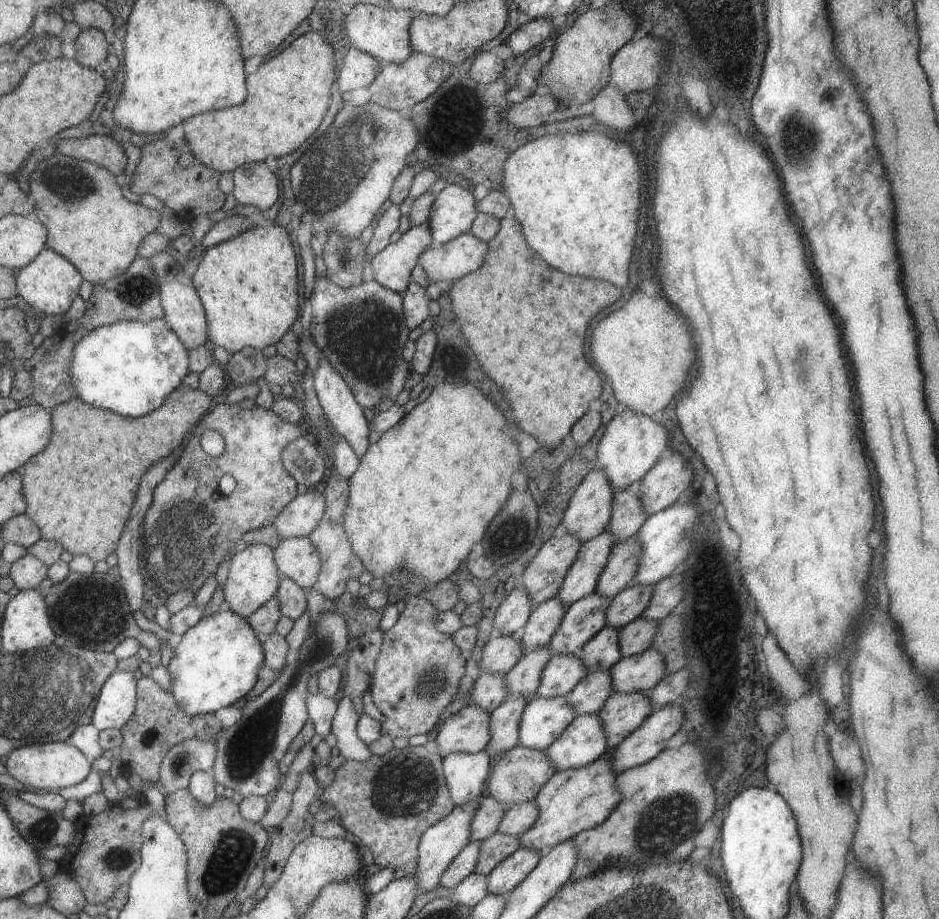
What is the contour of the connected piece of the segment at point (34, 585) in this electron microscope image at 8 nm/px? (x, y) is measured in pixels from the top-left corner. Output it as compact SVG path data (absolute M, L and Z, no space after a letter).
M26 553L17 558L12 564L9 577L19 591L38 589L39 584L46 578L48 570L37 558Z

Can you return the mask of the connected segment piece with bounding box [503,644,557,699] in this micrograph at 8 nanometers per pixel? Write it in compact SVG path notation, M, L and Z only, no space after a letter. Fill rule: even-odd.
M549 644L525 650L519 660L503 676L508 688L508 696L531 695L540 683L540 674L549 659L557 654Z

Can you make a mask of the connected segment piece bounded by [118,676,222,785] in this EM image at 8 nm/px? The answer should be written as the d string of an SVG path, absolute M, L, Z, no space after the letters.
M149 676L136 680L136 704L133 715L120 729L123 742L119 745L119 756L122 772L127 775L135 773L141 781L158 785L159 766L163 756L175 744L189 738L208 742L222 730L220 721L213 713L186 715L177 708L173 696L167 687L161 687Z

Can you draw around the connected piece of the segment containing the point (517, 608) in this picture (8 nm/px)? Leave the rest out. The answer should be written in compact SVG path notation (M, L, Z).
M521 587L510 593L498 604L494 613L494 628L498 634L519 634L532 611L529 595Z

